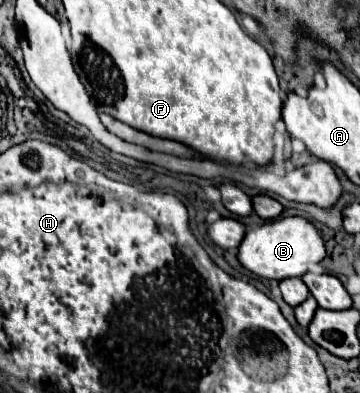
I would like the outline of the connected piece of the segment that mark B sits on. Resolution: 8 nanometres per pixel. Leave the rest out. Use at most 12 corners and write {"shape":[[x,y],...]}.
{"shape":[[304,217],[250,229],[240,263],[266,279],[302,277],[326,257]]}

